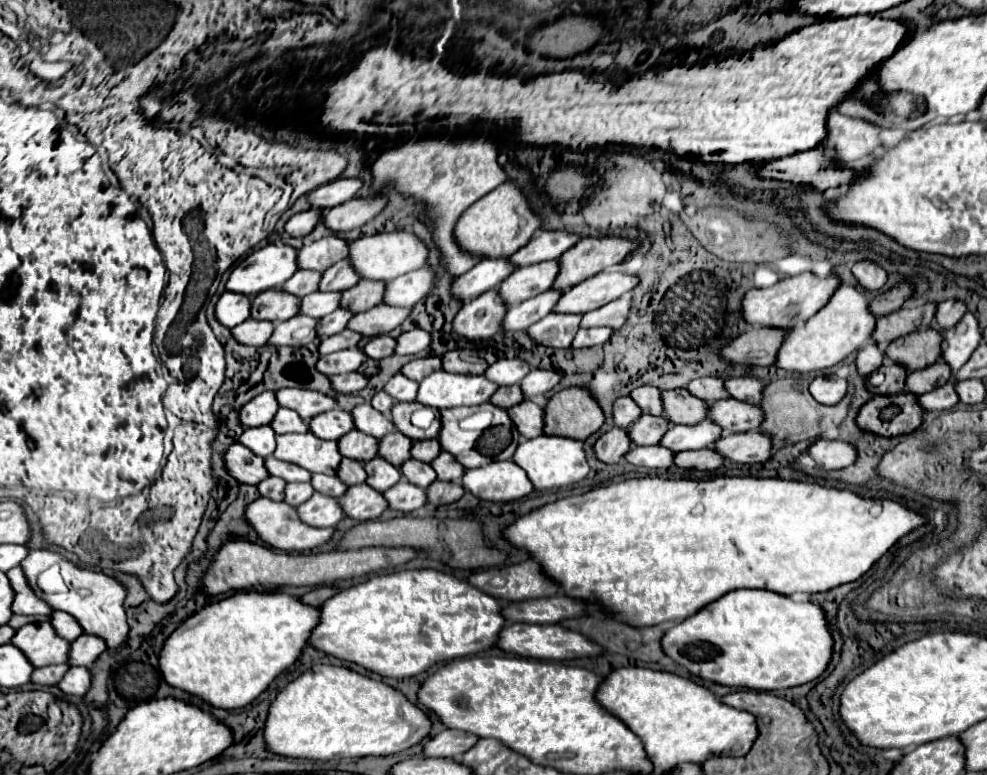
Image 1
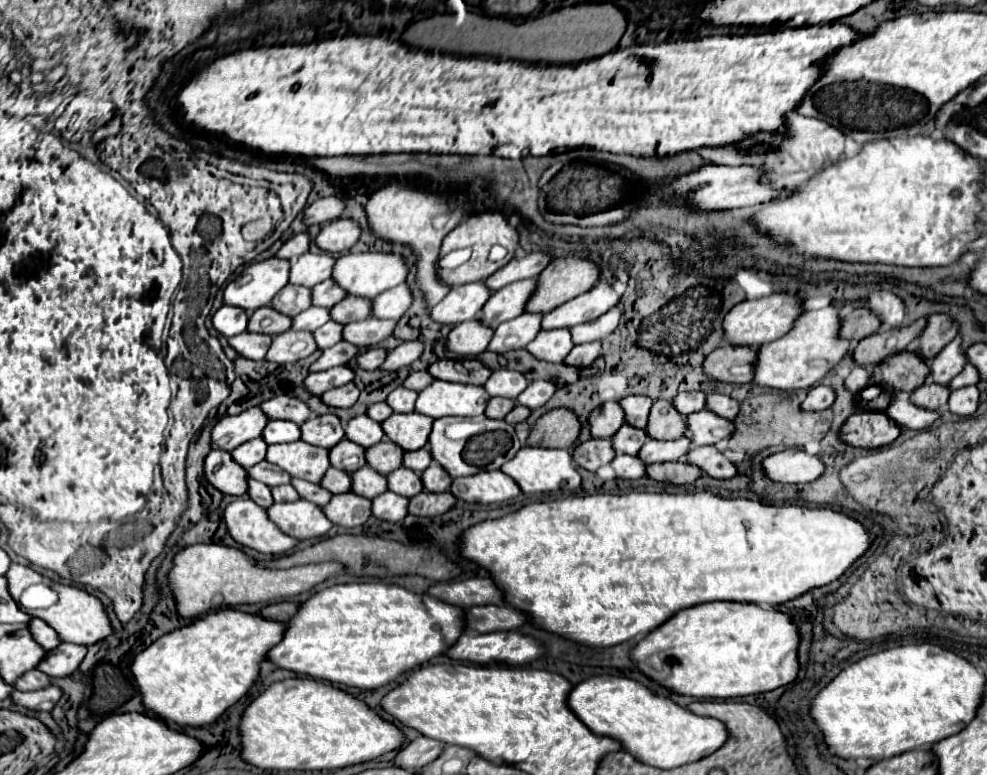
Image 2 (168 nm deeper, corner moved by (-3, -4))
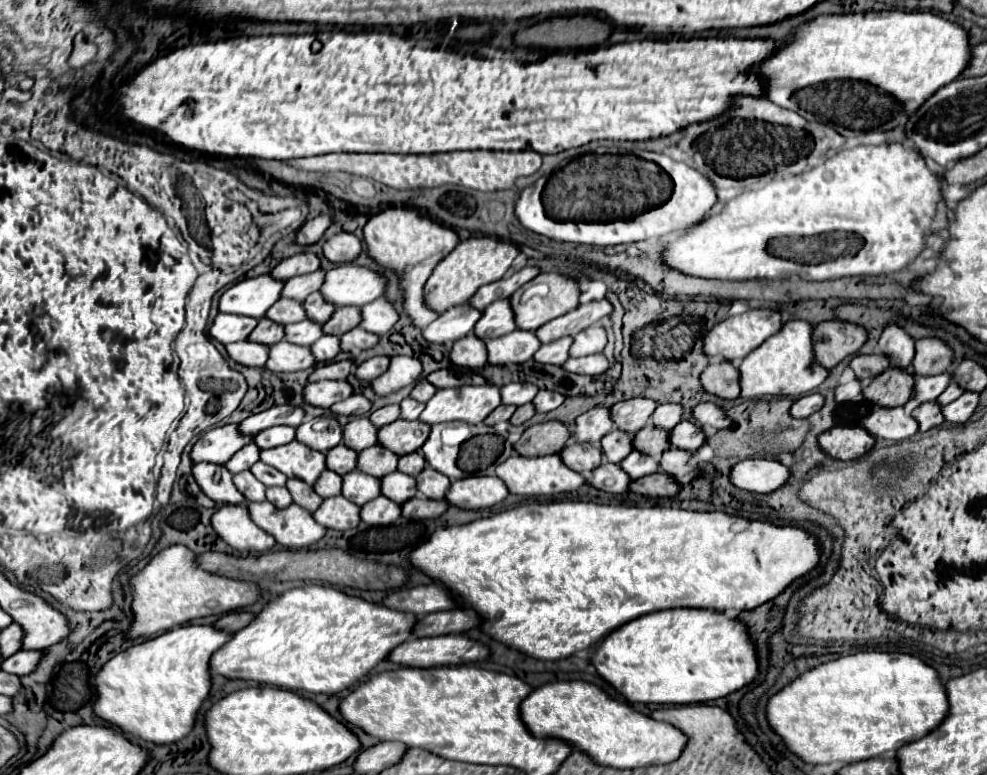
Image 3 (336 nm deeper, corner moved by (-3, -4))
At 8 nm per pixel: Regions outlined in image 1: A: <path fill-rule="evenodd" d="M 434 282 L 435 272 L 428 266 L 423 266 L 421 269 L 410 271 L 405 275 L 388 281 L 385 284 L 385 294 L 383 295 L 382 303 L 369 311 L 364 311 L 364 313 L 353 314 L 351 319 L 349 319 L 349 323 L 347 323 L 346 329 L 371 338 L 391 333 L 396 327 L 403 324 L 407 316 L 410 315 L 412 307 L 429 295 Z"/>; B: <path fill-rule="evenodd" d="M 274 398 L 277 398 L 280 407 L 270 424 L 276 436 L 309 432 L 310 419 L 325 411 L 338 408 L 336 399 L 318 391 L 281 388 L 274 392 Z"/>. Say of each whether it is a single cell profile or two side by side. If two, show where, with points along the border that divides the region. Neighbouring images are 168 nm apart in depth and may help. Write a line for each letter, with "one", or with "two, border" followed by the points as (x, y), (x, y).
A: two, border (382, 302), (397, 306), (411, 308)
B: two, border (280, 408), (286, 407), (293, 410), (307, 424)

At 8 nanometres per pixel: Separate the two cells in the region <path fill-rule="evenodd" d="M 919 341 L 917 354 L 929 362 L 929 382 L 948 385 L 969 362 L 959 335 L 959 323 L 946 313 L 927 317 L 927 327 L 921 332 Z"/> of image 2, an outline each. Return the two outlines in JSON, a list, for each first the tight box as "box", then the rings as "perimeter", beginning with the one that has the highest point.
[{"box":[917,313,959,362],"perimeter":[[[935,313],[927,317],[927,327],[921,332],[917,354],[925,359],[925,362],[932,362],[944,346],[951,343],[959,334],[959,323],[946,313]]]},{"box":[928,334,969,385],"perimeter":[[[958,334],[951,343],[939,351],[932,362],[929,362],[930,375],[928,381],[948,385],[958,373],[962,372],[966,362],[969,360],[966,357],[965,345],[962,336]]]}]

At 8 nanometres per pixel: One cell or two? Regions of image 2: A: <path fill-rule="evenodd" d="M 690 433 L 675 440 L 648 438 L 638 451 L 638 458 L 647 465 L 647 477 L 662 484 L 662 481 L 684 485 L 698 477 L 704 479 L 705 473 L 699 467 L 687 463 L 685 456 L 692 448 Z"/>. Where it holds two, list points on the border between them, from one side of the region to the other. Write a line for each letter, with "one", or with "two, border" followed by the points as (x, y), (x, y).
A: two, border (684, 460), (654, 462), (647, 466)

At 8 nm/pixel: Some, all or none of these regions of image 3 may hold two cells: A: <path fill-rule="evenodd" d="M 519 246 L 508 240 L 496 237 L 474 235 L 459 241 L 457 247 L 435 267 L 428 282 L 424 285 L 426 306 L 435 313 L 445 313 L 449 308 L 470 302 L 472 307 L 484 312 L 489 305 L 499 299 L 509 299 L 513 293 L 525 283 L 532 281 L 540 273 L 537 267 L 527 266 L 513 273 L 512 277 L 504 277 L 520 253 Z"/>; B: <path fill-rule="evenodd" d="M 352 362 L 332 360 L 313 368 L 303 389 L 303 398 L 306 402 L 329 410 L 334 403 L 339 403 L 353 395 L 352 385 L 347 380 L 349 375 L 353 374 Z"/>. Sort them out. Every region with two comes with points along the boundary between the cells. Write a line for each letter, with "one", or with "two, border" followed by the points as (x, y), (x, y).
A: two, border (504, 277), (484, 284), (469, 301)
B: two, border (346, 380), (324, 379), (308, 381)

